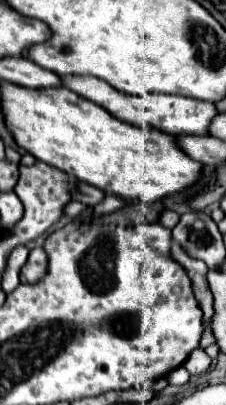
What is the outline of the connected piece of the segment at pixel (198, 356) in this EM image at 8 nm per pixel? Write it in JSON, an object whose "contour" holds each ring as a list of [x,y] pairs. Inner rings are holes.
{"contour":[[[196,349],[184,363],[184,367],[188,369],[190,375],[200,375],[202,371],[206,371],[210,365],[210,357],[202,351],[202,349]]]}

